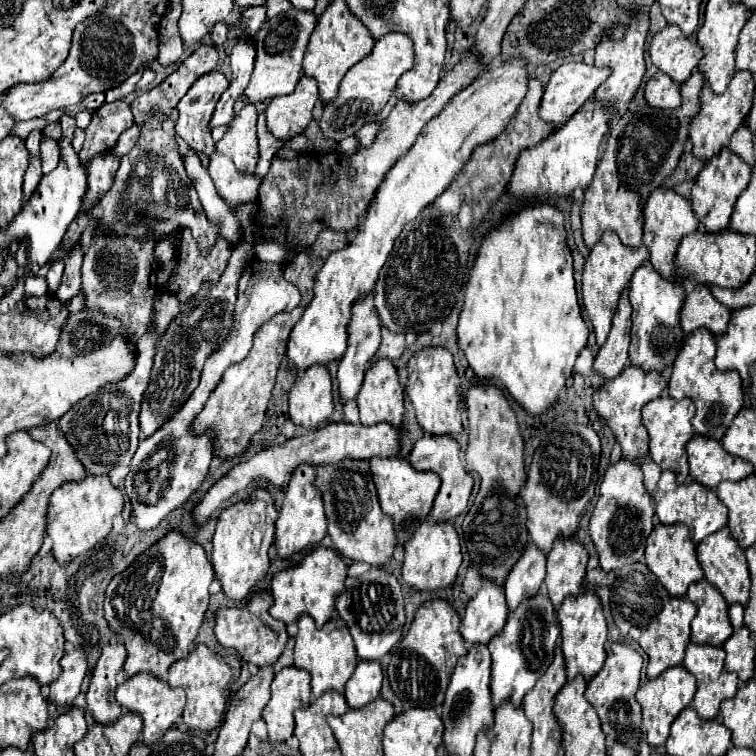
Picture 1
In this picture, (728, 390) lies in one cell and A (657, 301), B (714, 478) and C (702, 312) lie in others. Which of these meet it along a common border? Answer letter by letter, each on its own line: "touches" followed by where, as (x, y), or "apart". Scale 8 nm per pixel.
A: touches (680, 350)
B: touches (708, 436)
C: touches (705, 328)

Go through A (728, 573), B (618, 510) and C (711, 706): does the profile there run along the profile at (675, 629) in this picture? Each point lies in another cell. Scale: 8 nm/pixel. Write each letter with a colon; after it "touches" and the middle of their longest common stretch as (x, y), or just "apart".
A: apart
B: touches (629, 563)
C: touches (684, 652)

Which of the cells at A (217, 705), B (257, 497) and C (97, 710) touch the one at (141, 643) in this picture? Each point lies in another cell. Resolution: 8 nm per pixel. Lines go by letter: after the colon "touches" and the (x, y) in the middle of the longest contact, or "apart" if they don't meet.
A: touches (179, 659)
B: touches (213, 568)
C: touches (125, 657)

